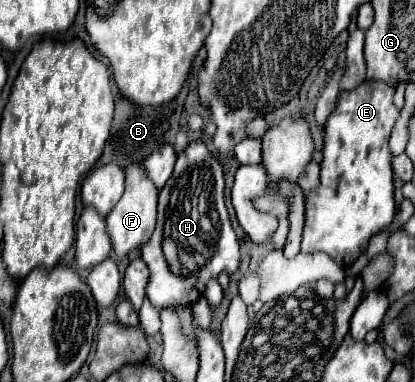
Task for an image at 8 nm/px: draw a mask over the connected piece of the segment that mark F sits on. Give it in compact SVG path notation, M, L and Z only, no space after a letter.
M128 165L124 171L126 171L124 195L106 217L108 235L112 239L112 249L118 257L126 257L132 249L142 247L152 237L154 227L156 227L156 205L158 205L158 189L148 179L144 167Z

